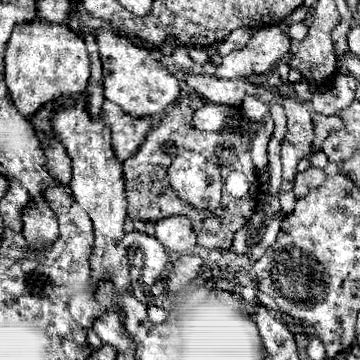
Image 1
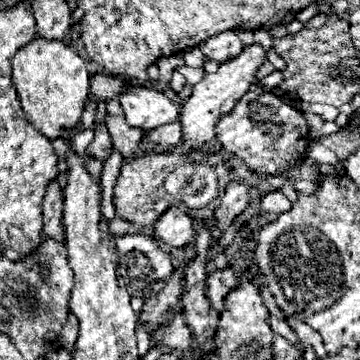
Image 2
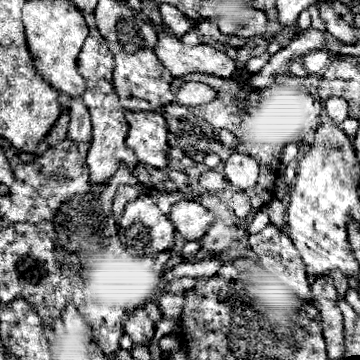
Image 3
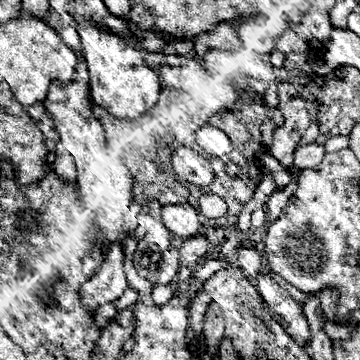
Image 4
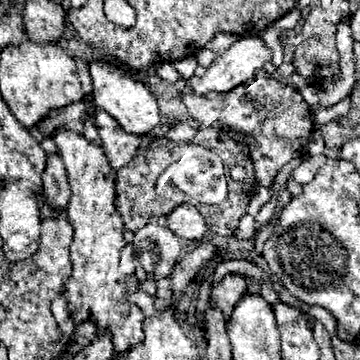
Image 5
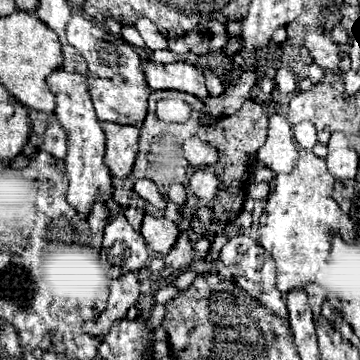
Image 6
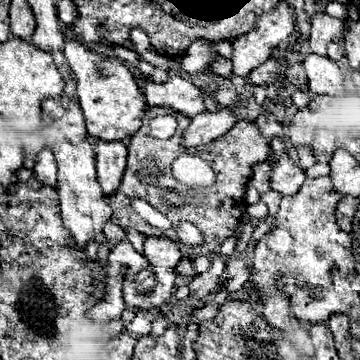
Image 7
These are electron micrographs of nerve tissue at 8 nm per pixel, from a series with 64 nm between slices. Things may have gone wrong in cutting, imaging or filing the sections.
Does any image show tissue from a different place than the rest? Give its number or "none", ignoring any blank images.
none

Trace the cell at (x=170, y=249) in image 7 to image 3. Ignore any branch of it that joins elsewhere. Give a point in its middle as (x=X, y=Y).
(x=190, y=218)

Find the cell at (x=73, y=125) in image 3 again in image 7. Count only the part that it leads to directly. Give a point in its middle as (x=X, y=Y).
(x=45, y=169)

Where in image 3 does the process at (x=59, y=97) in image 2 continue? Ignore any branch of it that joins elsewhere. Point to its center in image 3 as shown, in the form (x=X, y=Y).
(x=56, y=30)

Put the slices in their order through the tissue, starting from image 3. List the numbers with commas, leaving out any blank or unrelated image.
3, 6, 7, 4, 1, 5, 2

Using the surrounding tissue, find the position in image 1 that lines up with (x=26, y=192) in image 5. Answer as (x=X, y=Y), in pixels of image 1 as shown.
(x=45, y=197)

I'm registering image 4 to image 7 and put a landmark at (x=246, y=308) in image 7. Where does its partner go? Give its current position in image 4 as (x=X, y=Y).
(x=238, y=270)

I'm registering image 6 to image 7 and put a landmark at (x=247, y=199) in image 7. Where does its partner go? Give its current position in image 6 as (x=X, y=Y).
(x=249, y=183)

